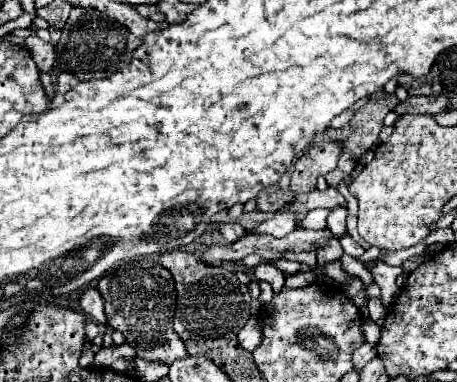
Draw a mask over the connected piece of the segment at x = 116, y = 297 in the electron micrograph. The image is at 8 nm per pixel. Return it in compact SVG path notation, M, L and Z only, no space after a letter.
M155 258L121 264L119 268L111 270L97 282L97 290L105 300L107 324L113 330L123 332L127 344L131 344L137 350L139 358L171 364L173 360L187 356L185 344L173 330L173 314L175 314L173 276Z

